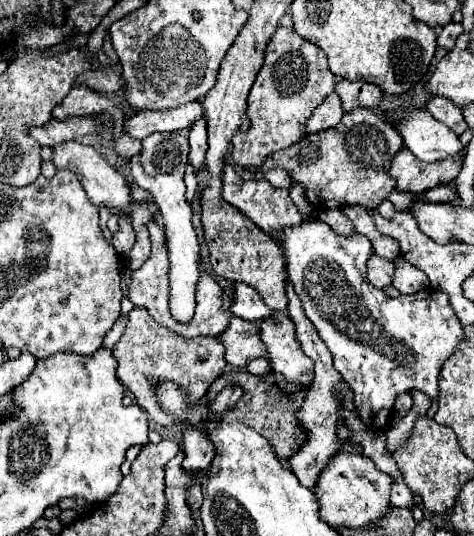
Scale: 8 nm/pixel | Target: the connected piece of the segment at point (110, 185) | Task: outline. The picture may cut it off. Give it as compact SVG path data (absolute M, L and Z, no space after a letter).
M64 142L64 144L58 144L54 148L52 162L60 170L68 168L68 170L72 170L72 172L78 174L78 178L80 178L80 182L82 182L82 186L84 186L84 190L86 190L86 194L88 194L88 198L90 198L90 202L94 206L98 206L98 208L106 206L112 214L130 216L132 204L134 204L134 200L130 196L130 184L128 184L128 180L118 170L114 170L104 160L104 156L98 150L94 150L92 146L84 146L80 142Z

